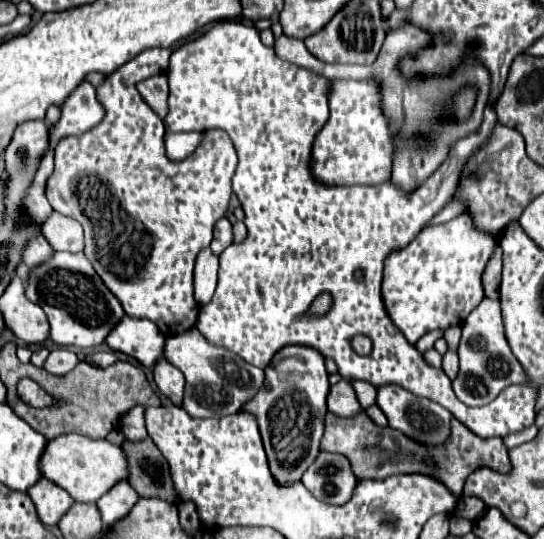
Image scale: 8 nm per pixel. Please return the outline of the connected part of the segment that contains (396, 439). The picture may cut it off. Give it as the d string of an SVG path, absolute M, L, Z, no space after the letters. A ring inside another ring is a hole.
M327 413L325 435L321 439L321 451L345 455L351 461L353 473L359 479L385 479L389 475L401 475L401 473L425 473L443 481L457 495L461 495L469 473L479 469L479 465L487 465L499 473L509 473L509 461L505 461L503 441L499 437L481 439L473 435L457 419L453 419L451 439L447 441L447 445L429 449L411 441L399 431L375 425L367 417L367 413L359 413L357 417L351 417L351 419L341 419L341 417L335 417L333 413Z

